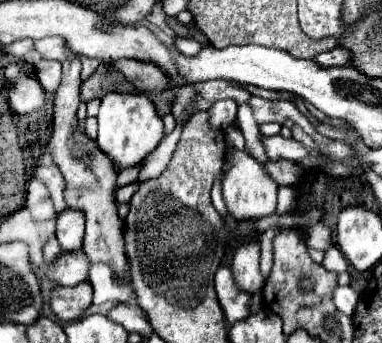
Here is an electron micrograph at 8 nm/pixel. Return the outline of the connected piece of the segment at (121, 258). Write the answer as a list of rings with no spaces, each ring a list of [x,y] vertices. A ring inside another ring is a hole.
[[[59,36],[35,40],[35,50],[48,60],[59,60],[63,64],[63,80],[53,94],[53,134],[47,142],[47,150],[51,152],[53,164],[61,170],[65,180],[65,200],[69,200],[71,210],[79,210],[85,214],[85,236],[83,236],[83,252],[89,262],[103,262],[117,272],[117,280],[125,280],[129,260],[125,256],[125,222],[119,216],[117,202],[117,170],[105,152],[97,148],[97,142],[91,140],[83,130],[79,130],[77,106],[79,106],[79,88],[81,88],[81,62],[79,56],[65,48],[65,40]]]

